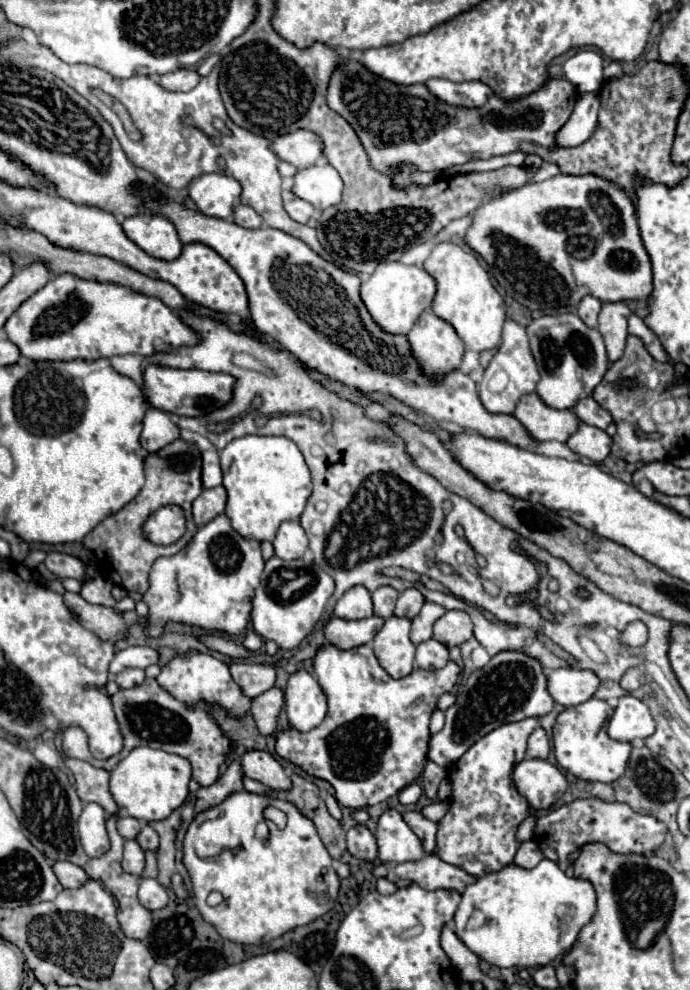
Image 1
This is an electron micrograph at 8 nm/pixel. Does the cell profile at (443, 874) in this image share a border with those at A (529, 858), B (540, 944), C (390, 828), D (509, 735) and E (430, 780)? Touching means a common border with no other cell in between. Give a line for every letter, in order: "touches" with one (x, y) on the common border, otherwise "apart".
A: apart
B: touches (470, 884)
C: touches (407, 861)
D: touches (455, 864)
E: apart

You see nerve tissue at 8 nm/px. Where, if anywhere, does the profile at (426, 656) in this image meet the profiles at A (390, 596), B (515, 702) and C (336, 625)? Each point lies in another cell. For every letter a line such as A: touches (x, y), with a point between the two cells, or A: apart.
A: apart
B: apart
C: apart

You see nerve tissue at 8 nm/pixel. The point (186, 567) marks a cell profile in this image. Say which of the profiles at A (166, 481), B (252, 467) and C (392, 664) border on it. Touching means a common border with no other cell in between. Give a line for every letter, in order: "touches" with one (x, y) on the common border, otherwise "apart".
A: touches (166, 556)
B: touches (238, 531)
C: apart

